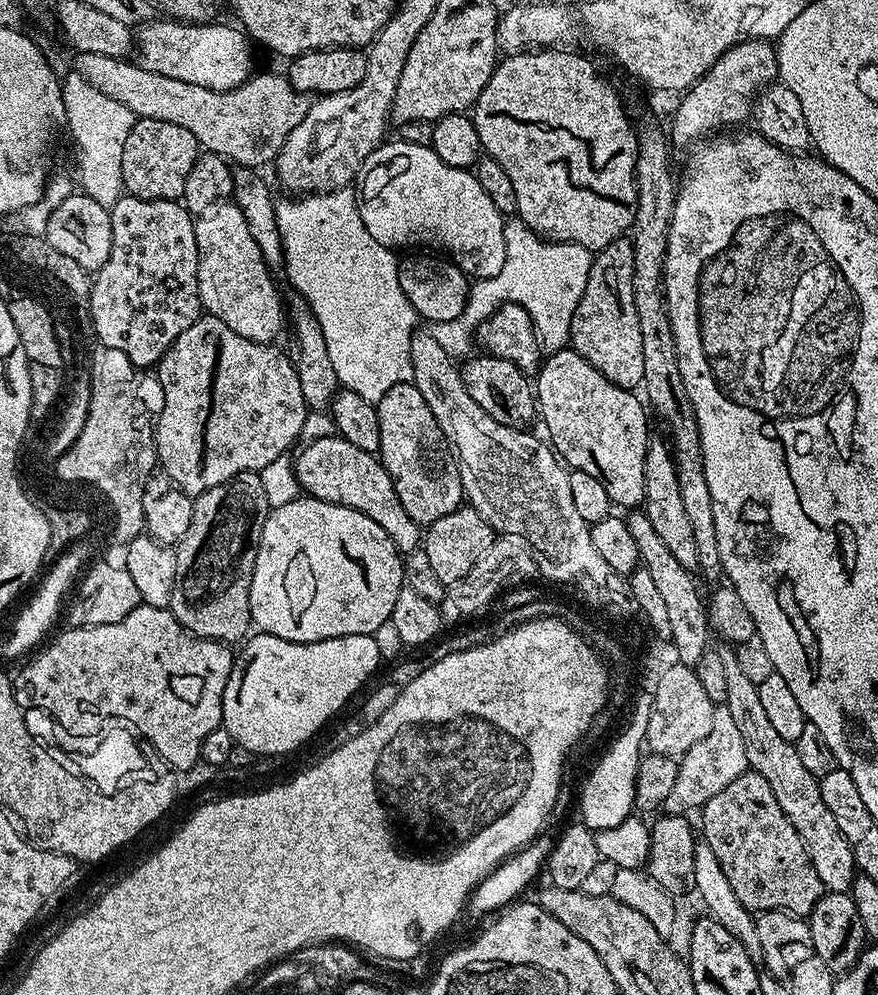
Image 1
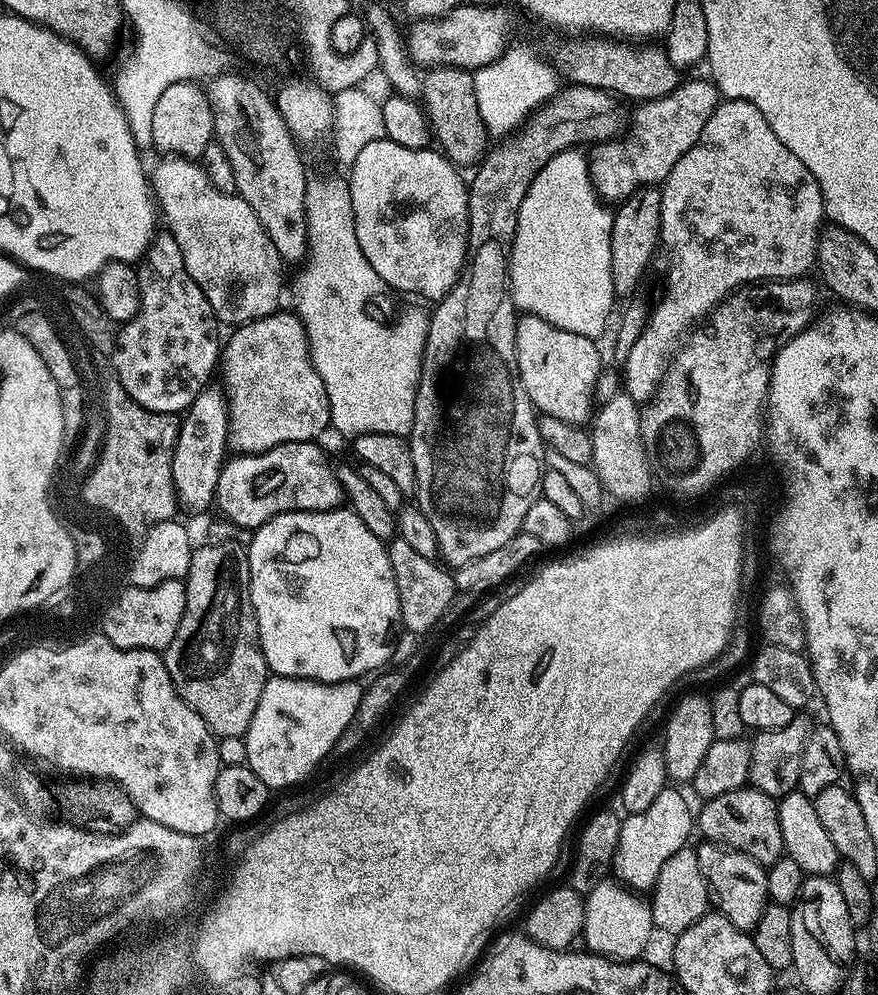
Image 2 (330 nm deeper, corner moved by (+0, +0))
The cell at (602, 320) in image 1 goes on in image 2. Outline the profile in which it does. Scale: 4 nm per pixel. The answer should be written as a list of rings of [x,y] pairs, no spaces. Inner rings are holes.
[[[649,186],[632,193],[615,209],[610,230],[610,274],[612,290],[617,297],[632,298],[637,295],[636,287],[652,260],[652,251],[660,244],[660,215],[662,198],[660,188]]]

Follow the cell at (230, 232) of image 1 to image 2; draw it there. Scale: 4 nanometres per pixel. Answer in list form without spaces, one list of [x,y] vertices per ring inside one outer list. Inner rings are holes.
[[[183,158],[161,160],[164,161],[157,166],[156,173],[151,173],[150,176],[155,203],[162,213],[163,223],[164,220],[168,223],[165,224],[167,231],[172,233],[174,242],[178,242],[178,250],[182,250],[182,262],[186,262],[190,278],[194,278],[202,294],[206,294],[206,302],[210,302],[217,321],[221,325],[239,326],[273,315],[281,307],[280,283],[284,280],[280,273],[282,261],[270,234],[266,234],[254,210],[250,210],[250,206],[240,196],[214,190],[210,178],[206,178],[199,163]]]

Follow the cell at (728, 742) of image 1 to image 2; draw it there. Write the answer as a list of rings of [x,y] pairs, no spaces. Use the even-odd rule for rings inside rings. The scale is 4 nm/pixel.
[[[609,878],[587,892],[582,933],[582,940],[588,943],[587,951],[614,960],[634,960],[645,955],[644,947],[652,935],[652,905],[639,891]]]

